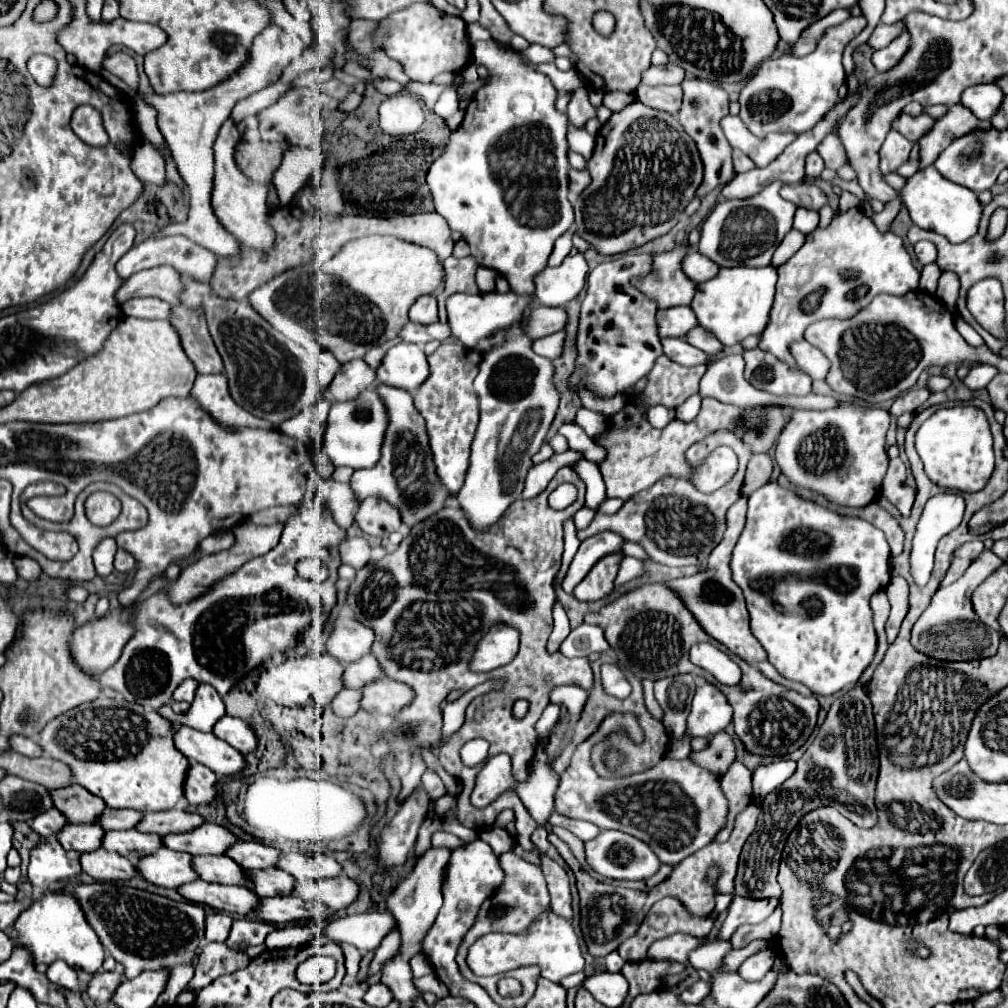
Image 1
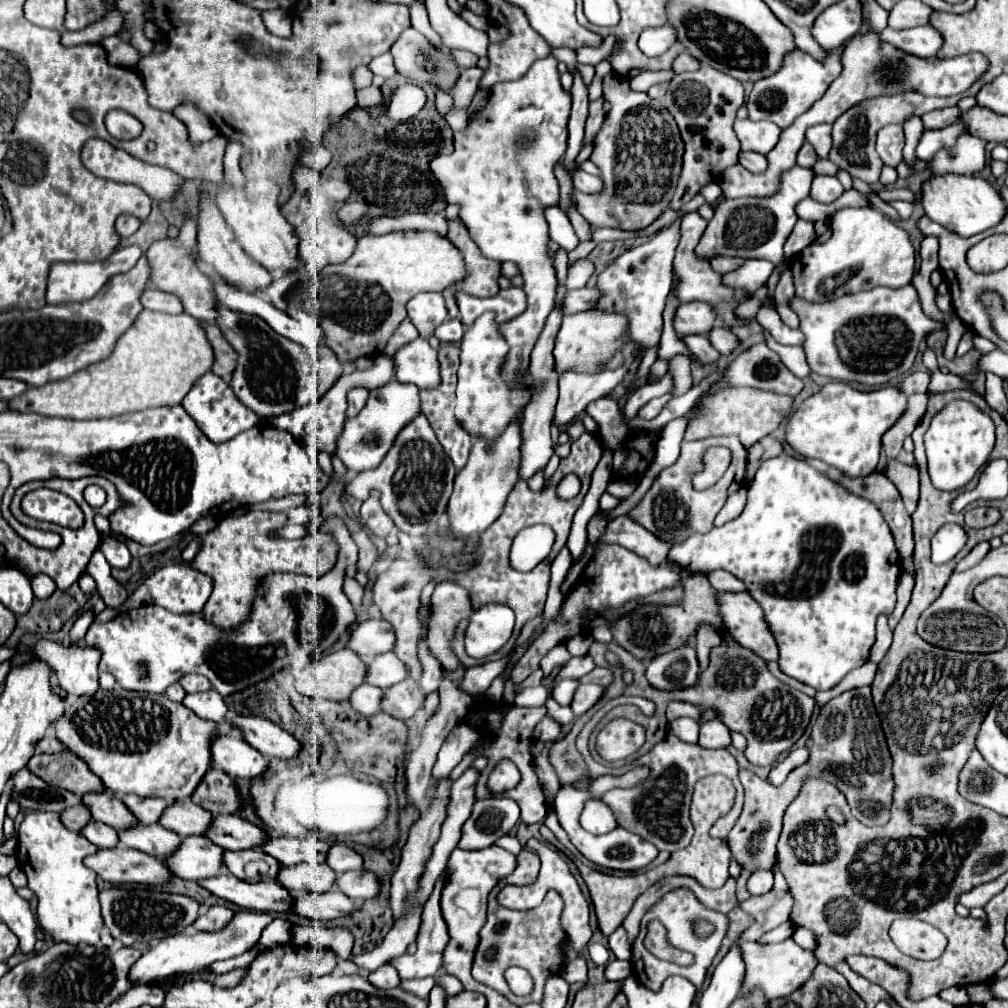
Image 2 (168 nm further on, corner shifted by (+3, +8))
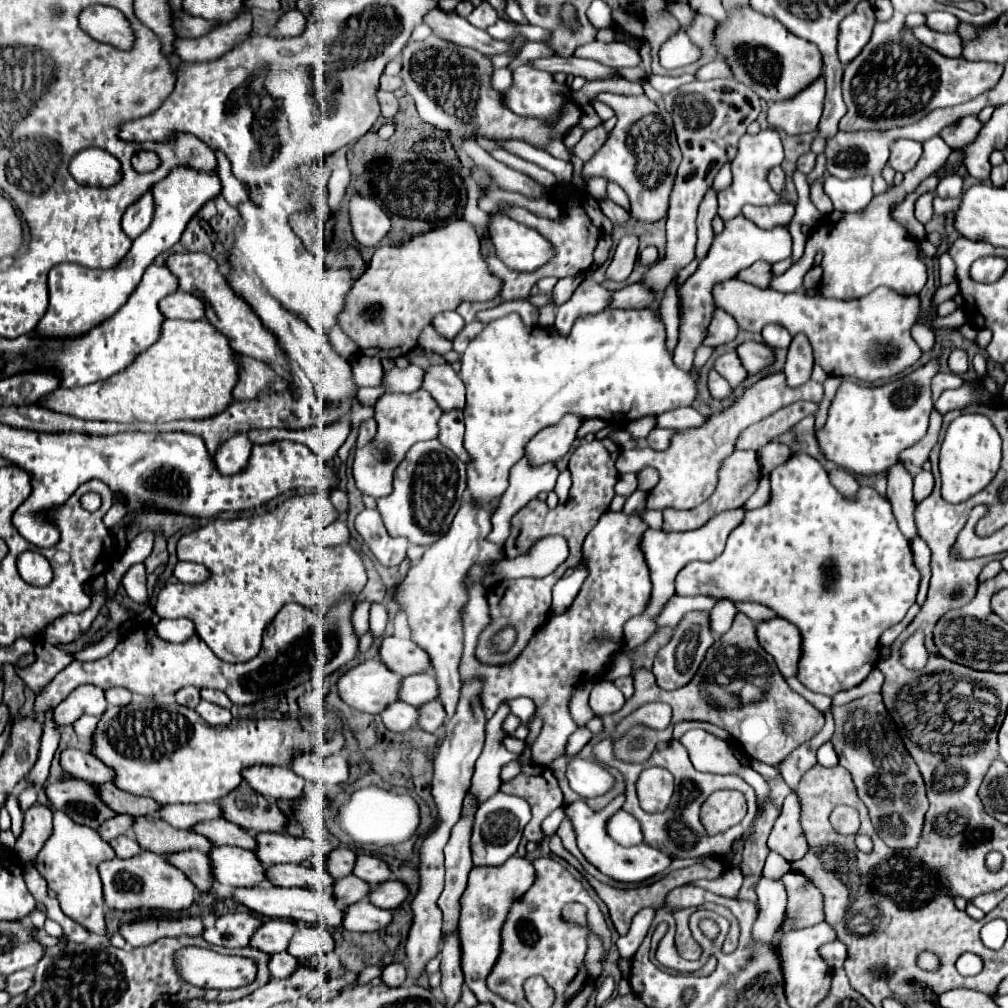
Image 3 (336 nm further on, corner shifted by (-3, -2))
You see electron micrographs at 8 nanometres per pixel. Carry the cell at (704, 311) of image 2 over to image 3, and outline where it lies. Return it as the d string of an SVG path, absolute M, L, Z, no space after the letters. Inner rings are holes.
M714 310L714 318L710 320L710 330L706 334L706 346L722 346L734 340L738 334L738 324L724 310Z

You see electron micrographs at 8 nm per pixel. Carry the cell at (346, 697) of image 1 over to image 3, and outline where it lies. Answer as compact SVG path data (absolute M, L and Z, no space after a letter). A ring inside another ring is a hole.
M398 700L398 702L394 702L394 706L386 706L386 710L382 710L380 718L382 718L382 722L384 722L384 726L388 730L406 732L406 730L410 730L416 724L418 708Z

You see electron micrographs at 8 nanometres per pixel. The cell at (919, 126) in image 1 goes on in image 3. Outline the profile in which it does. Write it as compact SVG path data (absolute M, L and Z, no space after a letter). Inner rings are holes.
M966 116L966 118L960 118L954 126L946 126L946 130L942 130L940 136L950 148L962 148L976 138L980 128L982 128L982 122L976 116Z

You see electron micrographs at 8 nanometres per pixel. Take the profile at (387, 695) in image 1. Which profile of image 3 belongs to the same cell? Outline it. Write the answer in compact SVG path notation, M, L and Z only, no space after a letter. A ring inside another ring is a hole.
M438 700L426 702L426 706L418 706L418 728L436 734L446 718L446 712Z

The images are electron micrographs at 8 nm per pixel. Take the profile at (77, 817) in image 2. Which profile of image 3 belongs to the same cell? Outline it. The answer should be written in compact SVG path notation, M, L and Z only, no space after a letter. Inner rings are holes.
M120 814L114 818L108 818L106 822L102 822L102 826L98 826L98 834L108 842L120 834L130 834L130 826L132 826L132 816Z

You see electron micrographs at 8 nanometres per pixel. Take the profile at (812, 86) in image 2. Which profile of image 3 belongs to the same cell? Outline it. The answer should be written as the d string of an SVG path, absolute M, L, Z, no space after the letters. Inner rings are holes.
M824 76L816 78L810 86L800 90L796 96L768 104L768 124L776 130L784 130L790 136L814 132L822 114L826 96Z

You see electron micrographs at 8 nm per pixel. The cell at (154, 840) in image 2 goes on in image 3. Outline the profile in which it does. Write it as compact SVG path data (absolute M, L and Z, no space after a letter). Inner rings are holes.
M182 850L178 854L168 854L164 858L166 858L166 862L170 862L178 870L182 870L190 878L190 882L194 882L194 886L200 892L208 892L212 888L210 860L208 860L208 856L204 852Z

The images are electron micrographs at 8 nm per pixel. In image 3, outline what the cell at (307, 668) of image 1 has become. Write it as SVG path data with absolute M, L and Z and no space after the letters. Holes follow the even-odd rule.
M366 660L342 674L336 690L348 706L366 714L378 714L398 700L400 682L402 678L390 672L380 660Z

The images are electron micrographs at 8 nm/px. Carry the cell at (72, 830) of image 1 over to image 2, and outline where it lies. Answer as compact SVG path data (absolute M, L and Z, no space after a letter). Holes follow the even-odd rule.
M92 820L92 824L88 824L88 828L82 830L82 834L98 848L114 848L118 844L118 832L102 822Z

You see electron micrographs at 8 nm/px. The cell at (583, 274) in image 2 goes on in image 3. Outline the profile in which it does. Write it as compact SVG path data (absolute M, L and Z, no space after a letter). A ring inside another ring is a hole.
M624 236L620 244L616 246L614 258L606 270L606 278L614 282L622 282L630 276L634 264L638 258L638 238L636 236Z

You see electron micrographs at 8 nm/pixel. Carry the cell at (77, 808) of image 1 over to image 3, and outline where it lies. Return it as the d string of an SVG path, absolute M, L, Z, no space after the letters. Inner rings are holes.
M158 816L134 818L134 836L144 850L156 854L170 854L190 848L208 852L212 848L212 844L204 836L190 830L176 830Z

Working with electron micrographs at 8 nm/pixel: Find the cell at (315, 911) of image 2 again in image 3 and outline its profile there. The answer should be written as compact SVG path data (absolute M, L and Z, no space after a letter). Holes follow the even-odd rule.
M362 900L346 908L346 918L342 920L342 926L346 930L356 930L356 932L376 932L386 928L390 920L392 920L390 910L376 908L368 900Z

